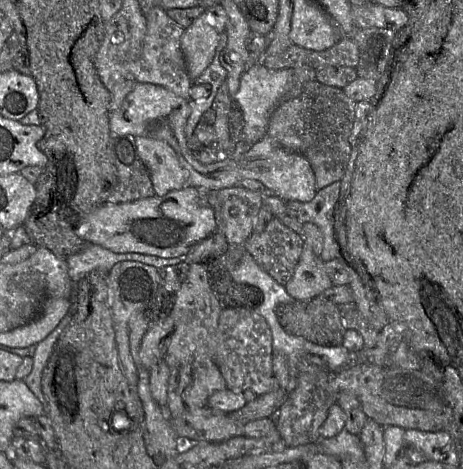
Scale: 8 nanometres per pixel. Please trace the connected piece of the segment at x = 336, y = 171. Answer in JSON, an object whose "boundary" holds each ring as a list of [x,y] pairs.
{"boundary":[[[313,80],[303,86],[297,97],[285,99],[271,115],[267,136],[282,148],[306,157],[315,175],[317,191],[341,182],[345,174],[352,150],[349,136],[357,103],[343,89]]]}

